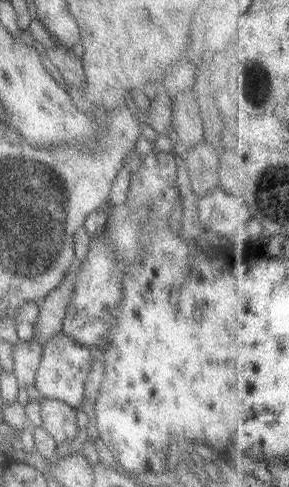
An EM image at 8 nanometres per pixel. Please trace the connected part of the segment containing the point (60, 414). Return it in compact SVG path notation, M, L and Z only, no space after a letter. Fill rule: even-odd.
M42 398L39 403L40 416L43 431L56 443L69 444L79 428L76 425L76 410L55 399Z

